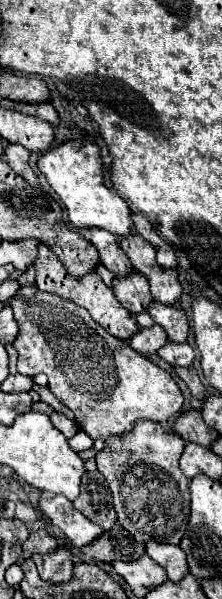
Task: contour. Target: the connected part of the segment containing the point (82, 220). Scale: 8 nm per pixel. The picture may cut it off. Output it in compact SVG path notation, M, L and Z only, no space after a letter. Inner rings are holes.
M67 141L45 151L37 161L39 171L45 175L51 189L61 197L67 207L69 221L75 227L101 227L113 235L129 235L133 221L129 205L111 189L103 185L99 147L91 141Z

